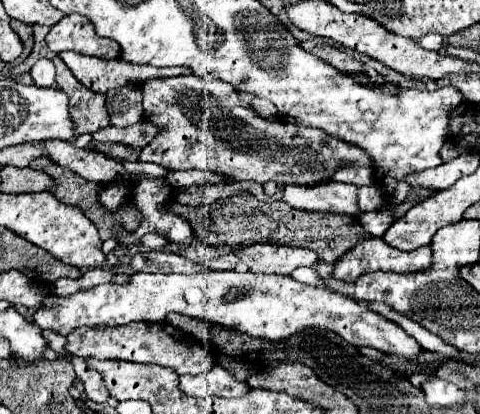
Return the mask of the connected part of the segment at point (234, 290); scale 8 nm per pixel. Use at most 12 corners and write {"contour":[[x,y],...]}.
{"contour":[[135,273],[49,295],[41,329],[209,319],[281,341],[321,327],[413,359],[397,323],[289,275]]}

